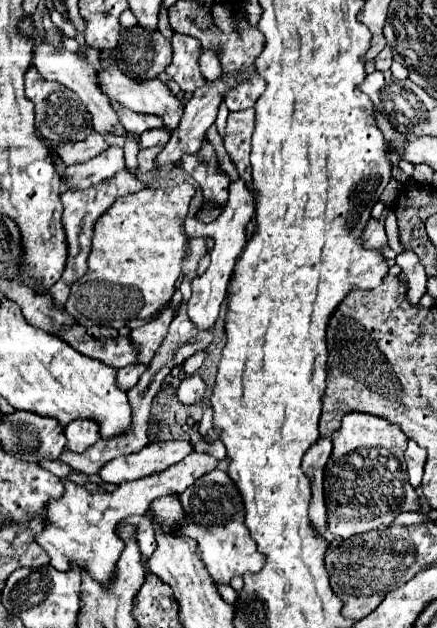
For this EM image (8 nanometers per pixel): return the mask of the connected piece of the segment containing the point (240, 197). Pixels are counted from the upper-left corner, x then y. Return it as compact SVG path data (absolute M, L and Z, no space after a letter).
M235 181L229 185L229 199L227 199L227 205L223 209L223 213L213 221L213 223L203 223L203 221L195 221L196 213L203 205L203 194L201 191L197 192L197 196L191 201L189 213L185 219L185 231L187 235L193 237L199 237L199 235L207 235L213 239L213 249L211 249L211 265L209 269L197 277L193 281L193 295L191 295L191 301L189 301L189 317L191 321L199 327L199 329L211 329L211 325L215 323L217 315L219 315L219 309L221 309L221 303L225 299L225 293L227 293L227 285L233 277L233 269L235 269L235 263L247 243L247 223L251 221L253 213L255 213L255 199L251 195L251 191L245 187L243 181Z

